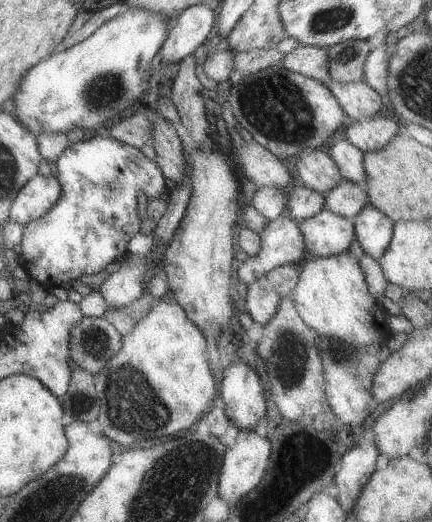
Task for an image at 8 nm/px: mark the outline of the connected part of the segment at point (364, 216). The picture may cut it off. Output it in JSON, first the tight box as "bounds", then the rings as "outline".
{"bounds":[352,204,393,260],"outline":[[[370,204],[352,218],[354,238],[363,254],[378,260],[390,242],[393,222]]]}

